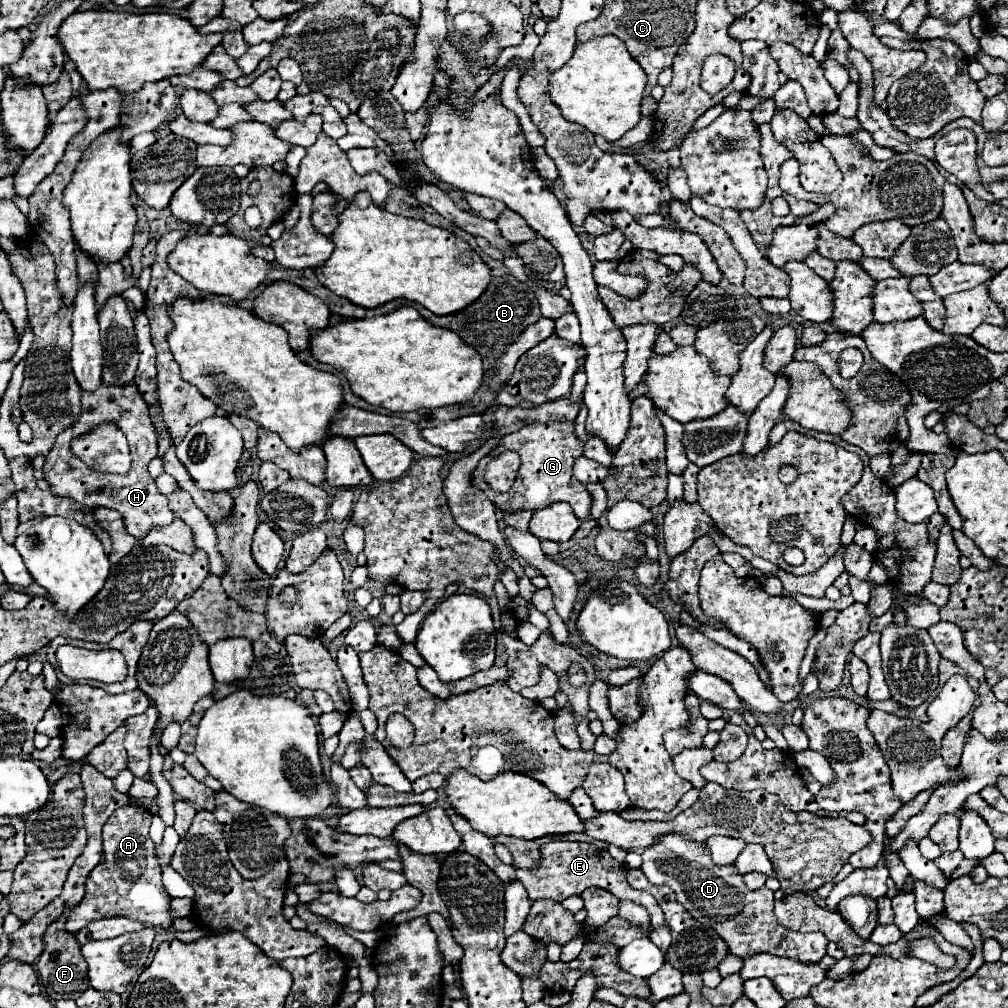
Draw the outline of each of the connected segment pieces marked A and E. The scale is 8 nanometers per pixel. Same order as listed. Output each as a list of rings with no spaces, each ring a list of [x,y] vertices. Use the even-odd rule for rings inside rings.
[[[121,806],[103,826],[103,852],[105,862],[95,866],[87,878],[87,894],[83,902],[67,916],[67,932],[77,934],[83,926],[99,918],[125,916],[141,922],[143,926],[171,928],[173,918],[169,916],[169,894],[161,884],[161,870],[153,854],[155,846],[149,838],[151,812],[141,806]]]
[[[551,840],[547,844],[541,846],[541,862],[539,868],[529,872],[529,870],[517,870],[517,880],[525,886],[525,890],[529,892],[529,900],[553,900],[553,902],[561,902],[573,894],[581,894],[585,888],[597,886],[597,888],[605,888],[609,890],[613,896],[617,896],[619,900],[633,900],[637,904],[643,904],[647,908],[647,912],[651,914],[651,926],[653,928],[661,928],[665,926],[665,918],[663,918],[663,910],[659,910],[659,904],[655,902],[653,894],[647,890],[635,890],[629,886],[627,876],[625,876],[625,866],[619,864],[615,858],[609,856],[609,852],[597,848],[595,844],[587,844],[587,842],[563,842],[563,840]]]

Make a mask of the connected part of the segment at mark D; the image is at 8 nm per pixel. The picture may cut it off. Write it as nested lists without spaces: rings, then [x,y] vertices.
[[[667,834],[657,838],[653,846],[647,848],[645,866],[641,866],[647,880],[655,886],[669,886],[685,910],[705,926],[711,926],[729,946],[729,952],[737,958],[749,958],[753,954],[769,952],[775,956],[787,956],[799,962],[817,964],[827,950],[829,940],[821,932],[793,932],[783,928],[773,914],[773,892],[769,888],[747,890],[737,868],[715,866],[711,854],[707,854],[707,844],[691,842],[683,834]]]

